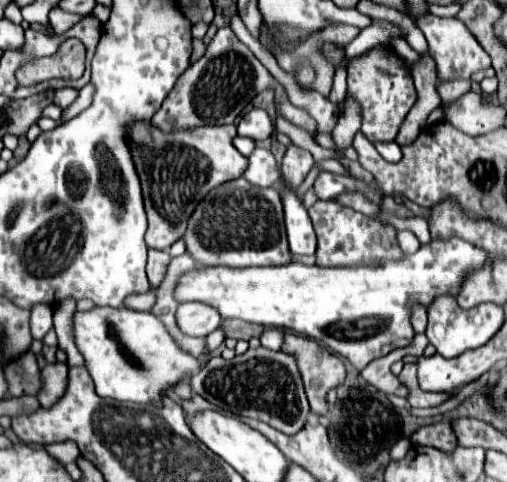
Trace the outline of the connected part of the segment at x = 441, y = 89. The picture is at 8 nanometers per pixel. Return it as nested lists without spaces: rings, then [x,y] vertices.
[[[453,80],[453,82],[437,84],[437,92],[439,92],[443,104],[453,104],[469,90],[471,90],[471,80]]]

